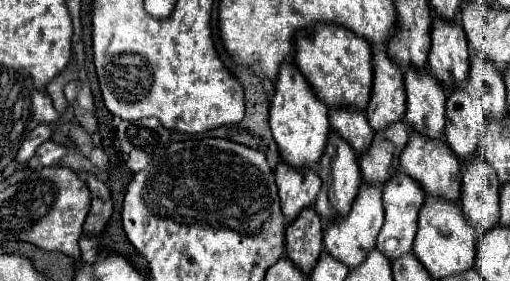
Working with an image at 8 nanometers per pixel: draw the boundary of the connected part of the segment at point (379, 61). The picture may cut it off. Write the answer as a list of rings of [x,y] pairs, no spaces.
[[[373,47],[373,67],[373,95],[365,113],[373,131],[383,131],[405,117],[403,71],[397,63],[389,63],[385,47]]]

